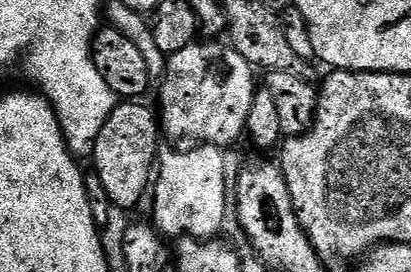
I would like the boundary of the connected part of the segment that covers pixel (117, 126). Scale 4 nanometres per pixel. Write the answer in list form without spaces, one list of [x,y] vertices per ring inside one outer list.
[[[122,101],[115,107],[112,117],[104,121],[104,129],[100,129],[100,137],[94,146],[92,156],[92,170],[100,177],[104,189],[108,193],[111,204],[115,208],[137,208],[140,197],[151,190],[152,180],[156,175],[156,160],[160,154],[158,139],[160,140],[160,119],[153,106],[145,107],[142,101]]]

